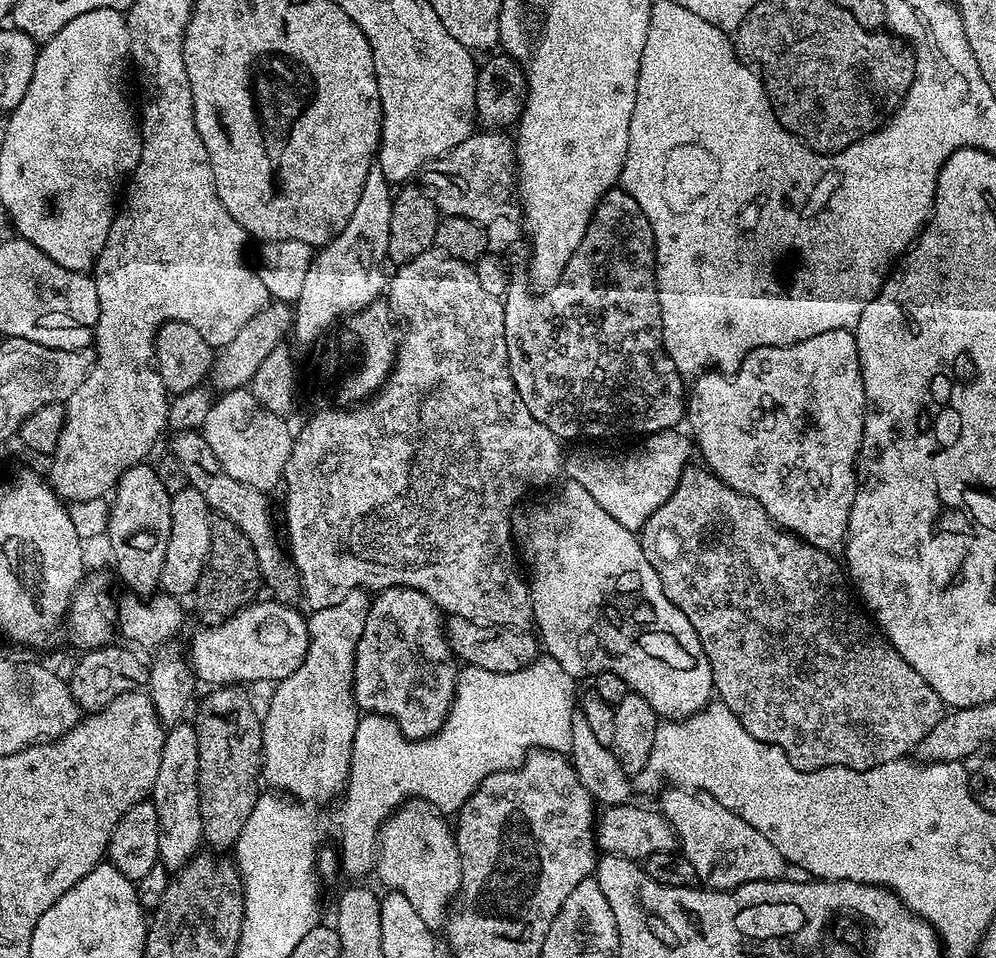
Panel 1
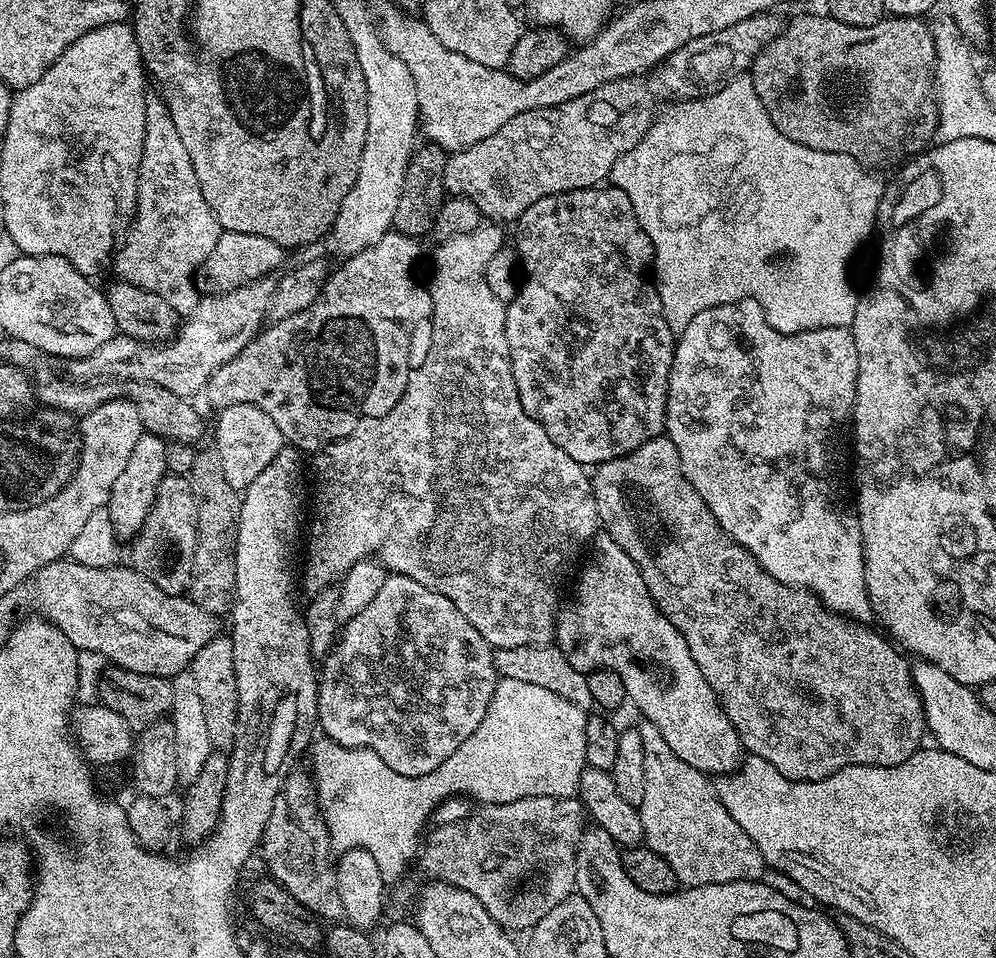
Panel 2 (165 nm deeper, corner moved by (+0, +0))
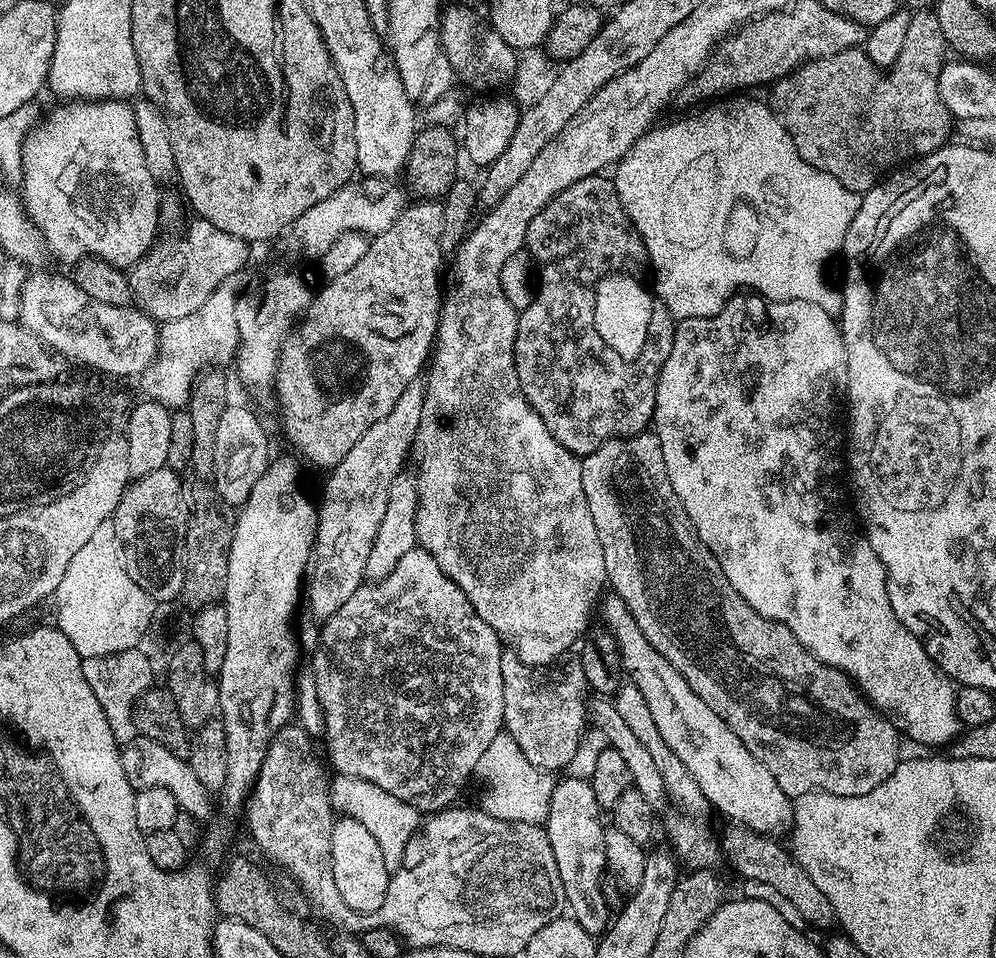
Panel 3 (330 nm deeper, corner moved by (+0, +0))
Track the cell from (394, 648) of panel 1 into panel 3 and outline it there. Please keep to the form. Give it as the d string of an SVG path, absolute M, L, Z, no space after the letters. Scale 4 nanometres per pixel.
M419 546L410 550L410 554L402 554L398 566L386 574L386 578L375 582L364 582L360 588L328 620L319 625L320 641L316 644L316 657L312 660L310 674L314 678L314 686L318 690L318 702L322 706L324 731L322 740L328 743L327 763L336 767L341 776L362 778L366 782L374 782L402 802L414 806L422 814L440 812L451 808L460 796L460 787L479 769L482 754L486 754L486 746L494 742L494 738L502 735L504 727L504 703L502 702L502 641L500 635L470 606L470 598L464 591L434 562L434 554L430 554Z

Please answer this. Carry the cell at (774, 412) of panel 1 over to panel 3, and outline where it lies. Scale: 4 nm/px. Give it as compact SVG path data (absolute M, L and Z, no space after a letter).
M781 300L771 305L768 312L768 328L755 328L752 320L740 308L726 306L718 314L706 318L690 318L676 324L674 342L670 346L670 358L660 371L656 387L656 405L652 411L652 424L658 442L662 446L662 462L666 462L666 474L678 502L686 510L696 537L714 554L718 566L726 574L730 586L760 616L768 620L777 620L784 624L798 638L798 642L814 658L826 666L845 672L848 679L868 697L868 703L882 713L897 732L917 740L920 744L941 744L947 746L960 735L962 725L960 715L956 713L956 688L953 681L945 676L926 654L922 642L902 626L894 606L890 606L888 597L888 575L874 554L867 535L858 527L854 512L848 509L844 501L844 488L840 485L842 476L842 397L848 386L848 367L846 366L846 346L840 333L837 317L832 316L822 306L814 302L801 300Z

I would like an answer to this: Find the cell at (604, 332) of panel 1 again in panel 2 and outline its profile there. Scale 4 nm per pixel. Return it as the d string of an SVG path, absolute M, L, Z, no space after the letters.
M597 186L595 188L583 188L582 190L570 190L569 192L550 194L546 198L538 198L538 202L534 202L534 206L530 206L530 210L523 212L520 215L520 219L515 221L514 228L516 228L514 247L519 263L522 265L522 283L516 289L516 297L506 306L506 346L510 350L510 366L514 374L514 386L518 386L518 398L522 402L524 412L530 414L530 418L538 421L546 430L546 434L550 434L554 446L562 446L562 450L566 450L566 454L570 454L570 458L574 458L574 462L585 466L604 464L607 460L625 456L627 452L638 450L638 446L642 446L642 442L650 442L656 436L665 435L666 429L664 423L666 422L666 408L668 406L668 379L670 378L670 370L672 369L672 355L676 346L674 343L674 333L671 326L666 322L660 295L656 289L653 277L650 275L654 268L656 251L646 234L646 230L642 230L642 226L638 222L634 206L630 206L630 198L626 198L623 190L615 186Z

